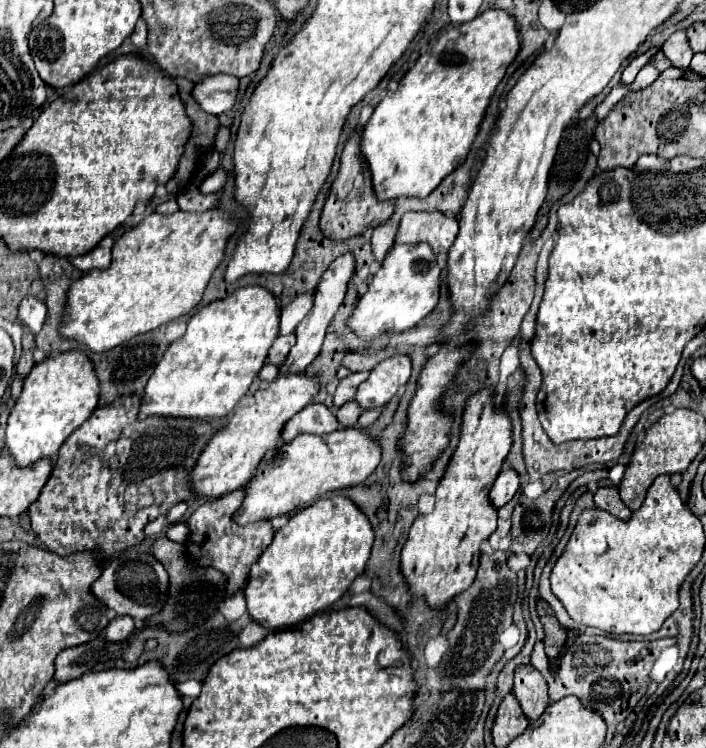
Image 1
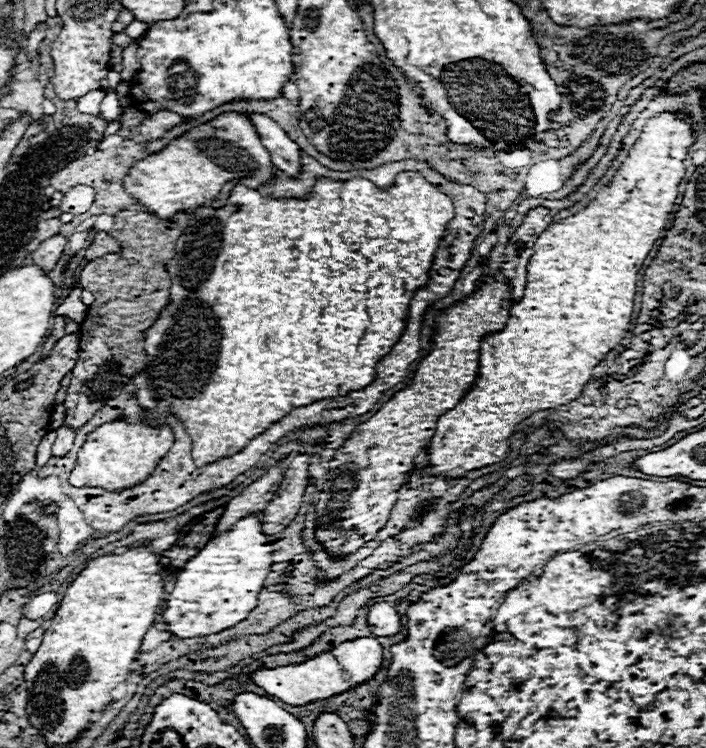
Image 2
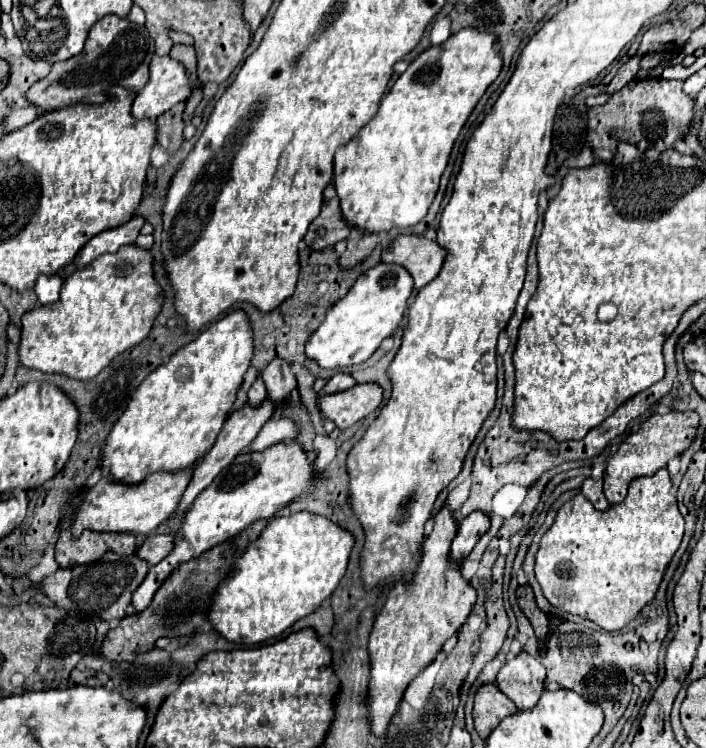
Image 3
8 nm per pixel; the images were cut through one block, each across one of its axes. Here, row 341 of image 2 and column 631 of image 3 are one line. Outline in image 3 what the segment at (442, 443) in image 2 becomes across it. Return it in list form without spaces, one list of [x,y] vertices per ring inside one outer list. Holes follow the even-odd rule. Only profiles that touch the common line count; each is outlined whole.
[[[662,468],[652,476],[632,480],[626,500],[606,512],[596,510],[582,494],[566,502],[552,528],[542,536],[536,578],[552,606],[616,632],[626,628],[656,598],[682,536],[684,518],[672,492],[670,474]]]

